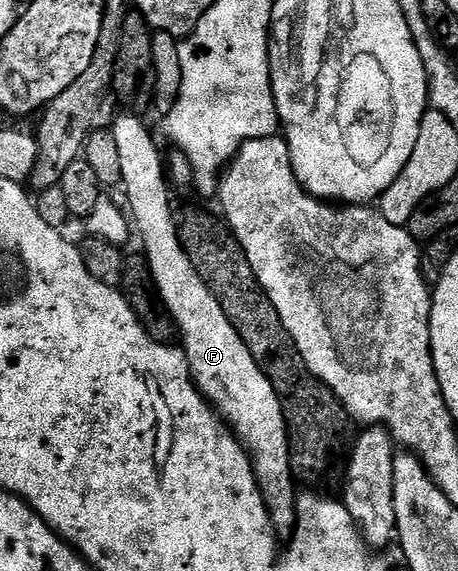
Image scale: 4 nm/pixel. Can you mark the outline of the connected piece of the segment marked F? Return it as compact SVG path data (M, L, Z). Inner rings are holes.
M121 112L121 115L111 123L111 129L115 136L115 145L119 148L119 161L123 168L121 181L123 191L125 190L124 205L135 227L136 237L137 234L141 237L140 249L144 253L146 262L149 263L149 271L153 277L153 284L157 288L157 296L177 326L179 342L185 351L185 359L189 362L189 374L197 385L197 391L217 411L218 418L236 434L238 442L253 459L257 487L261 489L261 495L265 498L265 506L269 509L274 527L278 531L292 531L297 524L299 494L298 491L293 491L295 475L293 463L289 457L289 426L285 422L286 407L283 405L283 399L278 394L273 379L261 371L255 356L251 356L247 344L243 344L239 332L235 332L216 296L195 272L191 260L181 247L181 240L177 235L178 219L175 217L175 210L173 214L172 208L169 207L171 186L167 181L167 166L163 161L163 154L157 151L157 142L153 139L152 132L137 118L140 117L136 113Z

